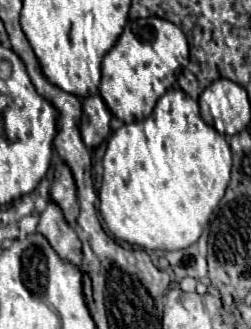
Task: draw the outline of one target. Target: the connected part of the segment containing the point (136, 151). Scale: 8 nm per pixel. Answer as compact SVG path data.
M168 89L148 119L122 125L110 135L98 191L100 216L112 236L130 245L162 251L186 249L198 241L212 211L220 203L230 181L230 167L230 145L224 135L202 121L198 101L182 93L182 89Z

